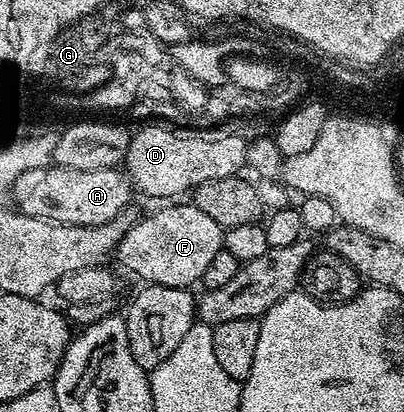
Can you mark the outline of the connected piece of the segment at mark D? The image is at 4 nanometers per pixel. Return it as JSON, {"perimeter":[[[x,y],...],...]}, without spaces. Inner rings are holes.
{"perimeter":[[[155,123],[156,125],[146,125],[143,127],[139,133],[135,132],[130,138],[130,149],[127,151],[124,160],[124,173],[128,178],[131,186],[139,193],[147,193],[150,197],[170,197],[166,199],[178,199],[181,193],[189,194],[191,191],[195,190],[199,185],[204,184],[206,181],[214,181],[224,179],[225,177],[235,176],[239,172],[240,167],[243,168],[247,164],[246,162],[246,147],[247,138],[242,138],[238,133],[225,133],[225,128],[222,127],[198,127],[202,129],[194,129],[196,127],[175,127],[170,123]]]}

